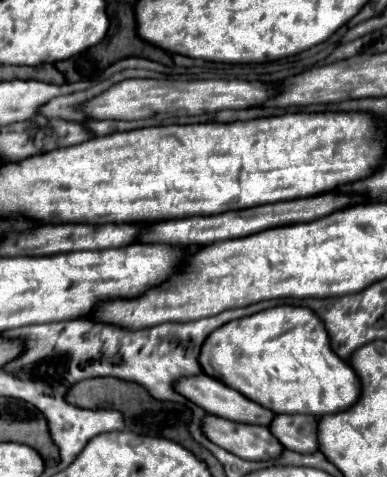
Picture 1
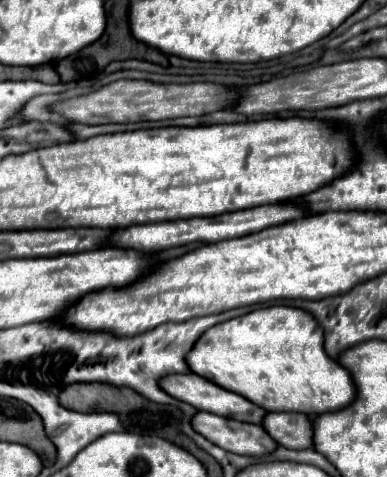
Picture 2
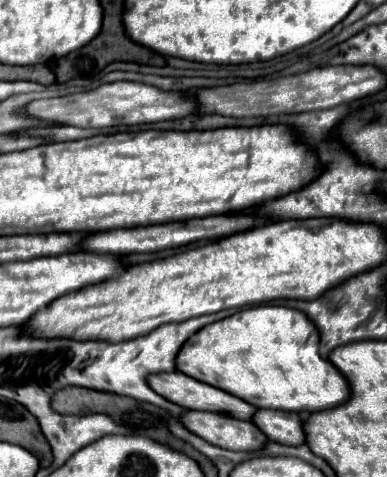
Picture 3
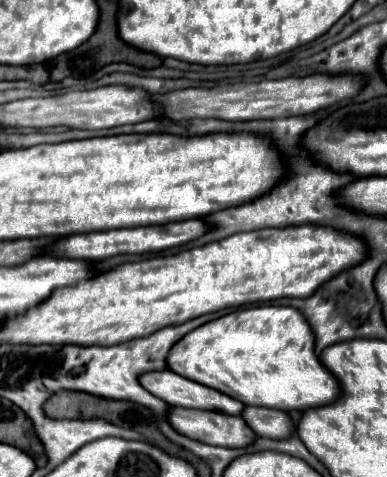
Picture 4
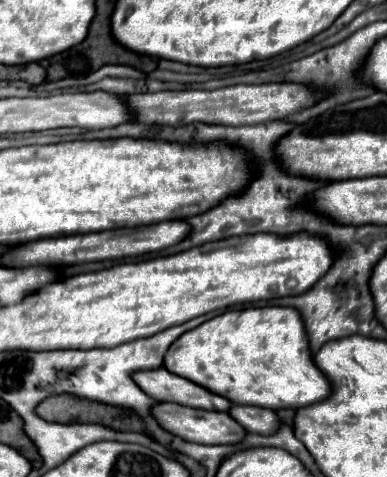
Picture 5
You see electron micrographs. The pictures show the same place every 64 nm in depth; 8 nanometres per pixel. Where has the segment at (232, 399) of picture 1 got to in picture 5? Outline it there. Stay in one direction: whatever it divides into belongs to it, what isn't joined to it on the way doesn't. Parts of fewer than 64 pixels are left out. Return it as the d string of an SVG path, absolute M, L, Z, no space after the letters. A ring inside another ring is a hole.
M166 368L140 370L132 374L132 380L138 384L142 392L146 392L156 402L176 402L190 408L210 408L218 412L228 412L228 408L232 406L222 396L214 396L212 392L200 388L194 382L188 382L186 378L170 374ZM200 404L226 404L226 406L200 406Z

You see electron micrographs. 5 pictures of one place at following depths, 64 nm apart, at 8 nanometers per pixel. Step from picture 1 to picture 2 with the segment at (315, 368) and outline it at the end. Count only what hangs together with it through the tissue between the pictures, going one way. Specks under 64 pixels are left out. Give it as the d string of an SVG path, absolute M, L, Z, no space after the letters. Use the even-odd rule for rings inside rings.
M270 306L230 318L222 324L208 328L196 340L192 352L188 352L186 364L194 374L244 396L256 406L262 406L266 412L324 414L348 406L356 396L356 388L348 370L326 356L322 342L324 332L310 312L288 306Z

